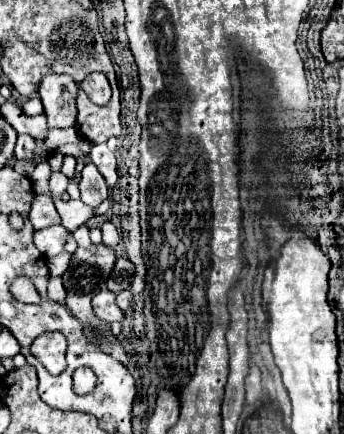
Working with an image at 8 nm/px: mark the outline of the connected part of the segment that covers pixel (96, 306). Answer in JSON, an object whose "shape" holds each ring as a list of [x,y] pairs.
{"shape":[[[103,289],[93,297],[93,311],[107,323],[123,321],[123,311],[115,305],[115,293],[111,293],[109,289]]]}

